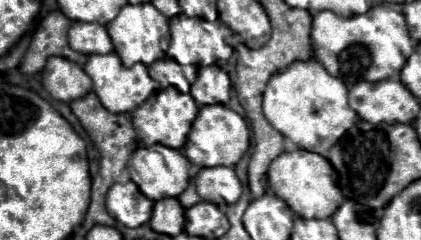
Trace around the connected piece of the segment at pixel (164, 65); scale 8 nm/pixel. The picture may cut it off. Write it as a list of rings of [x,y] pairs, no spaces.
[[[163,58],[163,60],[157,60],[155,64],[151,64],[149,76],[153,80],[157,80],[163,88],[173,86],[179,92],[189,92],[189,82],[185,80],[185,76],[181,72],[181,64],[177,64],[173,58]]]

